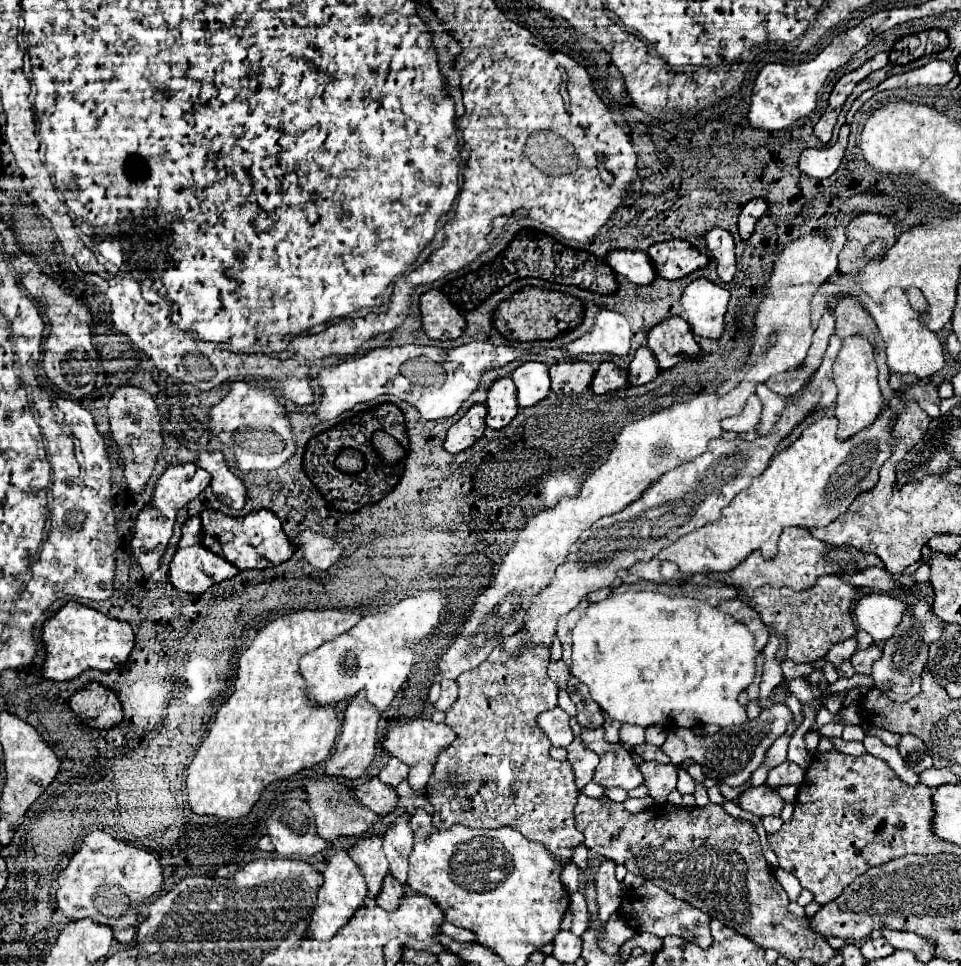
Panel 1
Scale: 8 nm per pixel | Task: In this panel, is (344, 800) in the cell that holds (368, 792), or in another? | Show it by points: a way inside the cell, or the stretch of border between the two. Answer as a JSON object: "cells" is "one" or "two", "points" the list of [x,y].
{"cells":"two","points":[[353,790],[358,800],[361,800],[362,804],[365,804],[376,814],[379,814],[380,817]]}

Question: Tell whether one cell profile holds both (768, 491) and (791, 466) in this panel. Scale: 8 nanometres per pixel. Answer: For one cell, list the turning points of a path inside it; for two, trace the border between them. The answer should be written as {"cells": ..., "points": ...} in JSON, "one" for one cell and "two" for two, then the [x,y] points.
{"cells":"one","points":[[779,478]]}

